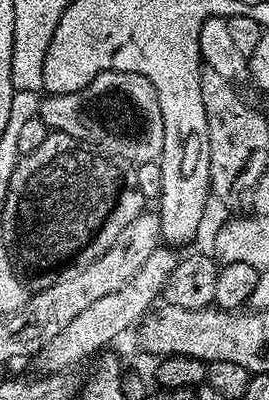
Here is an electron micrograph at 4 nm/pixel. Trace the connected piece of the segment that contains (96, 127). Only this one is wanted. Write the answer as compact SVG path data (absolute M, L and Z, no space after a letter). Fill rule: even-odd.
M109 69L96 75L92 83L88 83L80 91L46 95L42 99L42 106L36 109L36 113L42 118L47 130L72 135L72 139L91 147L97 146L119 162L134 161L135 166L158 161L162 156L162 108L158 102L156 87L152 87L152 83L144 75ZM129 105L138 112L138 125L110 125L110 113L116 112L118 108L126 109Z

